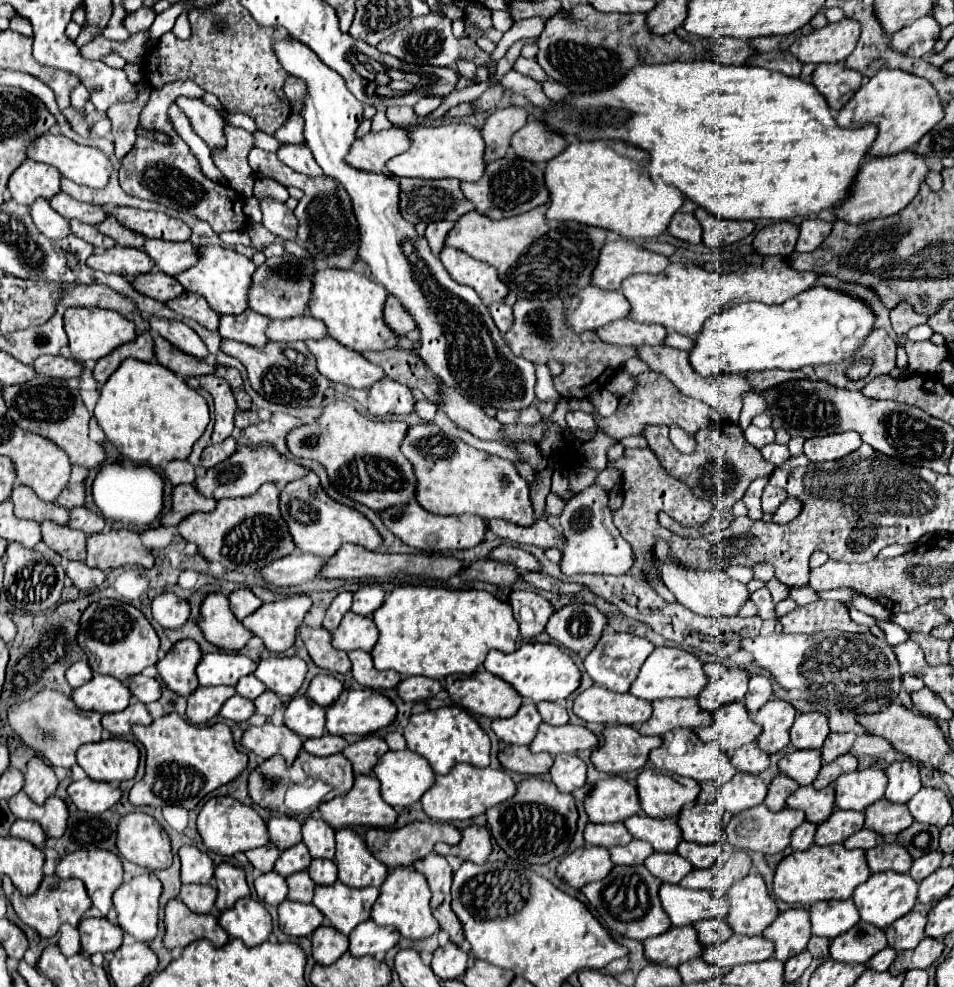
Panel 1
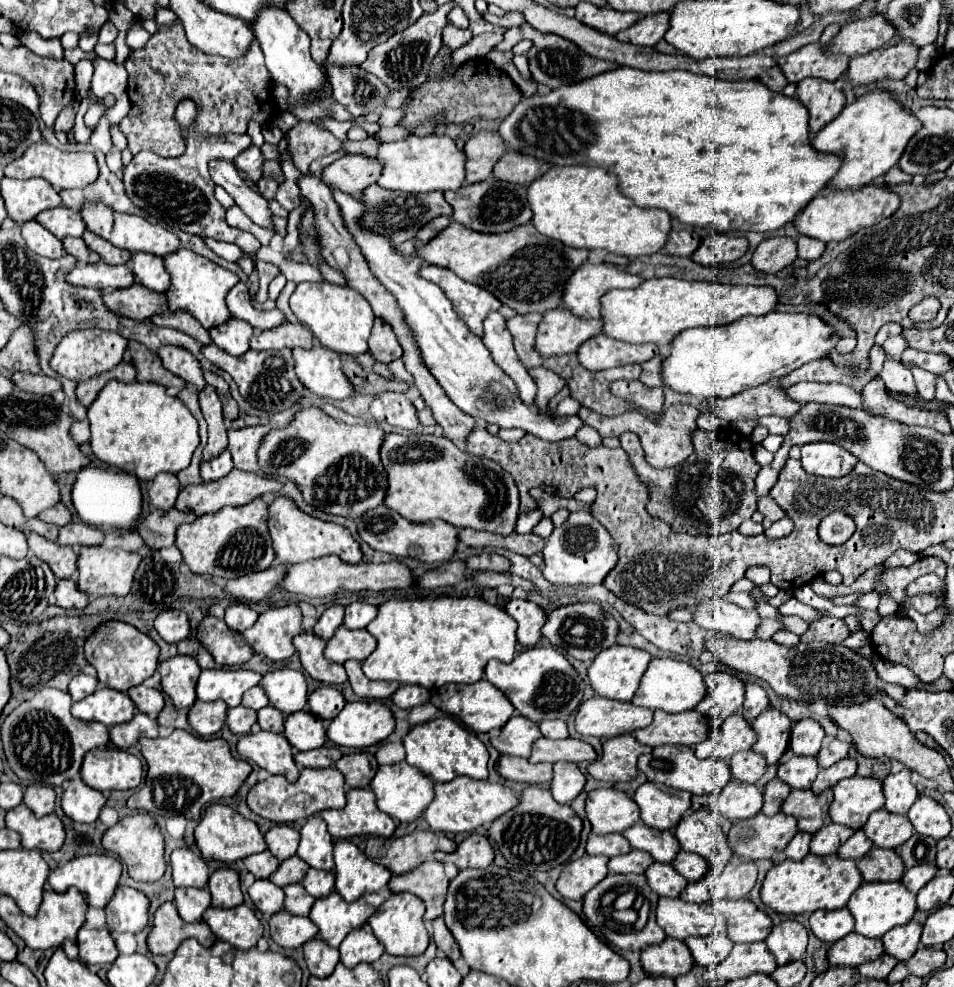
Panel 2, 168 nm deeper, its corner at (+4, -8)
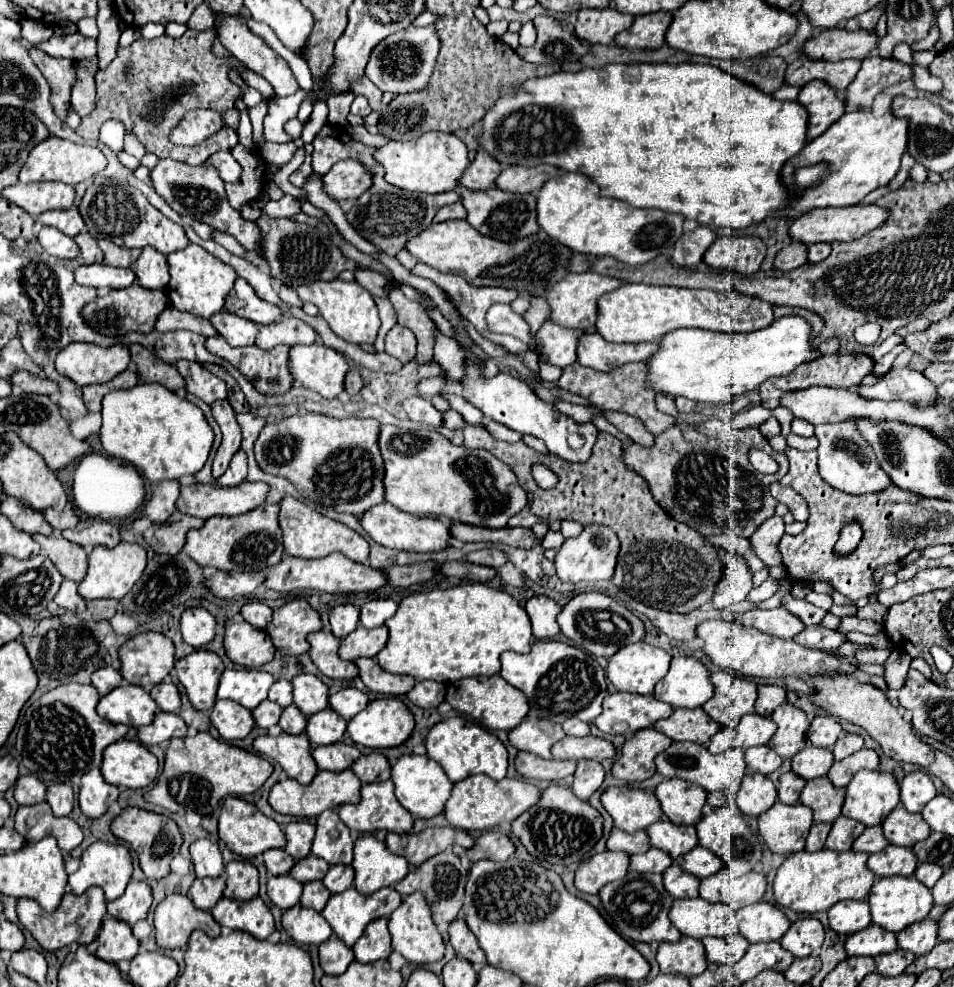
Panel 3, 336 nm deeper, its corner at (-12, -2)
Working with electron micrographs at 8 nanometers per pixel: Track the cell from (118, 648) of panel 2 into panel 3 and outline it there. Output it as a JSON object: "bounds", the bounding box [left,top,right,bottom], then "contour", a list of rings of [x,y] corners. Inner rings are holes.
{"bounds":[118,632,174,690],"contour":[[[142,632],[120,646],[118,658],[122,662],[122,678],[128,684],[150,690],[174,668],[174,644],[160,632]]]}

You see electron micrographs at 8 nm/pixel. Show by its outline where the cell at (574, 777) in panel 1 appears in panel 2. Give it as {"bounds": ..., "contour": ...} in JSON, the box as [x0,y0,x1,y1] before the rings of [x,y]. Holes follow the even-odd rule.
{"bounds":[550,762,586,804],"contour":[[[574,762],[554,764],[554,778],[550,784],[550,792],[560,804],[570,804],[582,792],[584,784],[586,784],[586,778]]]}

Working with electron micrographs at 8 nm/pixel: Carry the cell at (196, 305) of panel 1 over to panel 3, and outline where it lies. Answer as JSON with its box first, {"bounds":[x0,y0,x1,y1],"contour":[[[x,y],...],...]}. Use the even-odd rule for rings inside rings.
{"bounds":[156,308,220,336],"contour":[[[166,308],[158,322],[156,322],[156,330],[160,332],[168,332],[168,330],[190,330],[196,334],[204,334],[204,336],[220,336],[218,330],[212,326],[210,320],[200,318],[196,314],[188,314],[188,312],[180,312],[176,308]]]}

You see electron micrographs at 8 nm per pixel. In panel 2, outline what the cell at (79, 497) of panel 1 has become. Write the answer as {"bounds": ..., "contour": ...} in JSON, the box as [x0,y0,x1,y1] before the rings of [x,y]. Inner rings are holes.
{"bounds":[38,502,72,526],"contour":[[[58,502],[58,504],[54,504],[52,508],[44,510],[38,518],[40,518],[42,522],[54,524],[54,526],[64,526],[64,524],[68,524],[68,522],[70,522],[72,514],[68,512],[68,508],[66,508],[62,502]]]}

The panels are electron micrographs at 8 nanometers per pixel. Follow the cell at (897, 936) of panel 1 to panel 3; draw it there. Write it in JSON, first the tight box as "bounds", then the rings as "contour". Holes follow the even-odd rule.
{"bounds":[898,918,938,956],"contour":[[[930,918],[898,932],[898,946],[916,956],[928,954],[936,946],[936,942],[938,942],[938,922]]]}

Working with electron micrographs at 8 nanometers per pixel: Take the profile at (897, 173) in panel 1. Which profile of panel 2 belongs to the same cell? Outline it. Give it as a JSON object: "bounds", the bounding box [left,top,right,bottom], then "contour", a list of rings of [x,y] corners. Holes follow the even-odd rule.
{"bounds":[794,186,900,242],"contour":[[[864,186],[858,192],[818,192],[806,206],[800,216],[796,216],[794,226],[802,236],[816,238],[822,242],[840,242],[848,236],[854,236],[860,228],[878,224],[880,220],[892,216],[900,206],[900,198],[884,186]]]}

